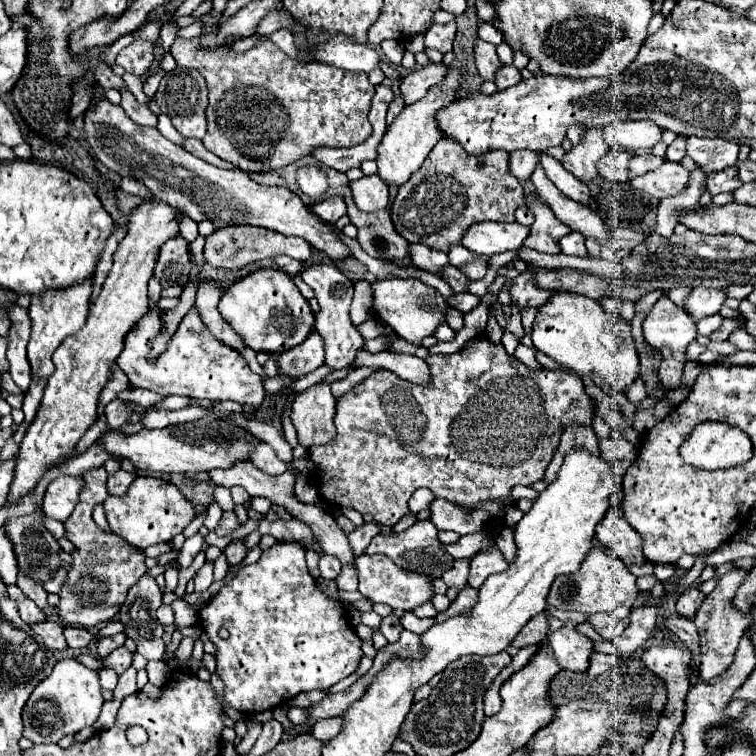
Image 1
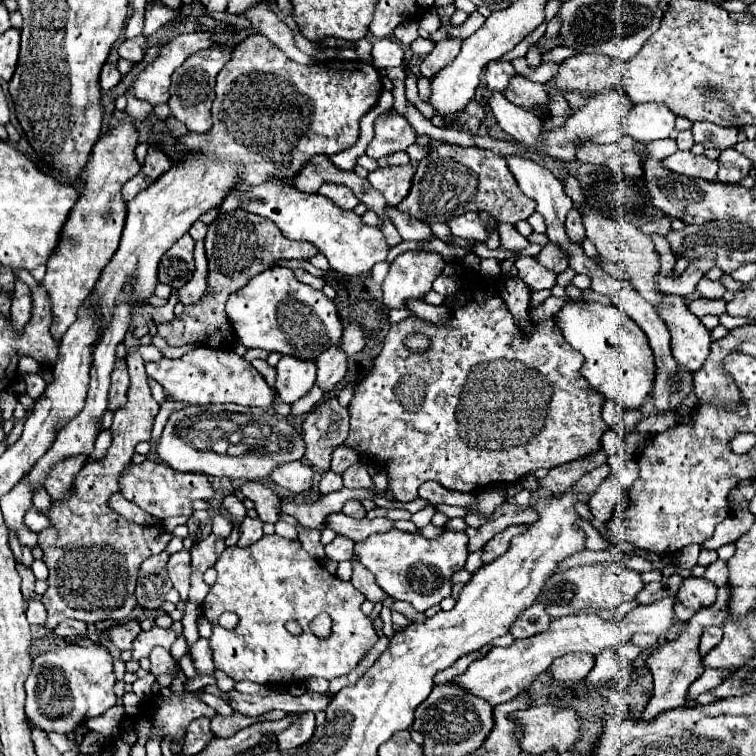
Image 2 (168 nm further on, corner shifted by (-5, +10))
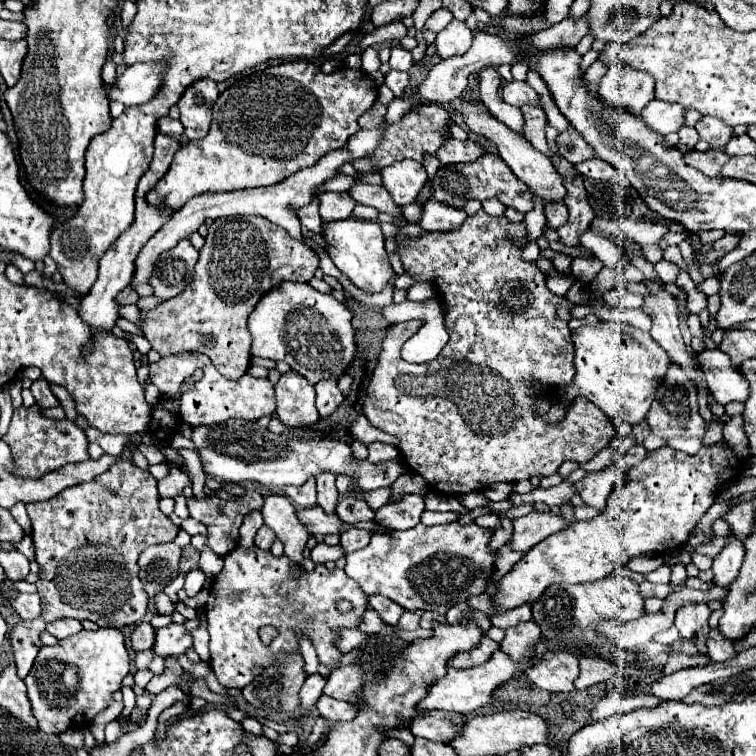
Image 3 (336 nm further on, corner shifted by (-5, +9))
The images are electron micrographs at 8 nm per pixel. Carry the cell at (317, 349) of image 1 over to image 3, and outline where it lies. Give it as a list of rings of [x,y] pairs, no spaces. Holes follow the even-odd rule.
[[[288,370],[286,374],[280,376],[274,388],[276,388],[276,414],[288,428],[310,426],[320,418],[314,406],[316,398],[314,386],[306,382],[306,378],[302,378],[300,374]]]

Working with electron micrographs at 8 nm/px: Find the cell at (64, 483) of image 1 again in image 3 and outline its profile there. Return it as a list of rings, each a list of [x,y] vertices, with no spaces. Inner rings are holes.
[[[20,406],[14,410],[10,428],[2,436],[2,440],[10,446],[14,462],[16,462],[16,476],[26,478],[42,478],[46,472],[58,470],[68,462],[82,462],[88,460],[88,440],[86,434],[72,422],[72,420],[50,420],[40,414],[40,406]]]

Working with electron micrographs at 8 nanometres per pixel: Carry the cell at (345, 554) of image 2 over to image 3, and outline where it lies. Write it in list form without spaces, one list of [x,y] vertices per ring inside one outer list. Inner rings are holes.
[[[350,528],[348,532],[344,532],[344,534],[340,536],[340,546],[342,546],[344,554],[354,552],[354,550],[364,548],[364,546],[370,542],[370,536],[372,536],[372,532],[370,532],[370,530],[362,530],[362,528]]]

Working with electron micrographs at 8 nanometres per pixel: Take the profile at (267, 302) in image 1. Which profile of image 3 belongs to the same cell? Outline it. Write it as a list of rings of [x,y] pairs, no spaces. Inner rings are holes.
[[[282,282],[282,286],[266,292],[250,312],[248,332],[252,334],[252,356],[284,360],[312,384],[324,378],[338,380],[352,364],[356,352],[350,320],[350,310],[330,294],[322,294],[310,284]]]

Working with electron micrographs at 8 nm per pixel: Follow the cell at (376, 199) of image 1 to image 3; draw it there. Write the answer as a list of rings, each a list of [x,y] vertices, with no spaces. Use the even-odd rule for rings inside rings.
[[[402,160],[382,170],[382,184],[398,206],[414,202],[426,180],[428,176],[424,166],[414,160]]]

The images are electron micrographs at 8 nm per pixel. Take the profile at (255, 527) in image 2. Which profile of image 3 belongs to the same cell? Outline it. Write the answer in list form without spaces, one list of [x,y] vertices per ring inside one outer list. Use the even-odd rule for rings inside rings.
[[[262,526],[262,528],[256,532],[254,544],[256,544],[258,548],[262,548],[262,550],[268,550],[268,548],[270,548],[270,544],[274,542],[274,538],[276,538],[276,534],[274,534],[268,526]]]

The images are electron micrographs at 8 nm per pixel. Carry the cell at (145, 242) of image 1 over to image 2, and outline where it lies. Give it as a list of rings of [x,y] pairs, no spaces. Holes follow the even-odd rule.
[[[248,35],[246,41],[242,41],[230,61],[224,65],[224,69],[218,73],[218,83],[216,83],[216,99],[212,103],[212,119],[214,119],[214,127],[204,133],[204,135],[194,135],[194,133],[186,133],[182,137],[178,137],[178,149],[186,151],[188,157],[186,161],[188,163],[174,163],[170,171],[166,171],[158,181],[154,181],[154,185],[150,185],[148,189],[144,189],[138,197],[134,197],[130,203],[128,203],[128,217],[126,217],[126,227],[124,227],[124,233],[122,233],[122,241],[120,241],[120,247],[118,251],[114,253],[114,257],[108,261],[108,265],[104,267],[104,273],[102,273],[102,279],[98,281],[98,285],[94,287],[92,291],[92,299],[100,303],[100,313],[102,313],[102,331],[106,329],[106,325],[110,325],[110,317],[112,317],[112,309],[114,309],[114,301],[122,289],[122,283],[130,281],[130,277],[134,275],[134,303],[132,307],[138,307],[138,305],[144,305],[142,299],[146,297],[152,297],[154,295],[154,287],[158,283],[156,279],[156,271],[158,271],[158,263],[160,263],[160,257],[166,253],[166,249],[170,249],[170,245],[182,237],[194,221],[198,221],[198,217],[210,209],[216,209],[218,205],[222,205],[222,201],[226,199],[226,195],[238,185],[238,183],[246,183],[246,185],[260,185],[260,183],[266,183],[268,179],[286,179],[286,177],[294,177],[296,173],[300,173],[304,169],[304,165],[314,157],[314,155],[334,155],[334,153],[340,153],[348,147],[352,147],[360,135],[360,119],[362,115],[366,115],[380,99],[380,93],[382,93],[382,81],[380,81],[380,73],[374,69],[374,65],[370,63],[364,63],[364,61],[358,61],[358,63],[348,63],[348,61],[328,61],[328,63],[316,63],[316,65],[298,65],[294,63],[292,59],[288,59],[274,43],[270,43],[264,35]]]

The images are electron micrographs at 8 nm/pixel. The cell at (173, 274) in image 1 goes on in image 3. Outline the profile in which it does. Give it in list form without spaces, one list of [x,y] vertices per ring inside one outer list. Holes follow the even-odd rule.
[[[182,240],[174,250],[162,254],[154,264],[150,280],[154,294],[162,300],[180,294],[186,286],[190,286],[196,262],[198,262],[198,250],[190,244],[190,240]]]

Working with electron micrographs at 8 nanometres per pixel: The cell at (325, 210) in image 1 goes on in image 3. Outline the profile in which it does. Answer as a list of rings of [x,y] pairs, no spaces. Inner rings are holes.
[[[322,192],[320,194],[320,216],[324,220],[344,220],[352,216],[358,202],[348,192]]]

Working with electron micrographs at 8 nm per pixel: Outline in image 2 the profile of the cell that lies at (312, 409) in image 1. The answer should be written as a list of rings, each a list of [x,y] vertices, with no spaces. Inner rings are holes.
[[[332,397],[312,409],[302,425],[306,441],[306,459],[320,475],[330,471],[332,451],[348,437],[348,409]]]

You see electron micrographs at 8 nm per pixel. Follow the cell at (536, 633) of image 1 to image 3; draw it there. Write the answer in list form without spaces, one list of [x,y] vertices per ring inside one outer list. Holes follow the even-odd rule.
[[[532,620],[520,622],[506,630],[506,636],[504,636],[500,648],[506,654],[510,654],[514,660],[522,662],[534,654],[534,644],[538,642],[538,638],[540,638],[540,630],[538,630],[536,622],[532,622]]]

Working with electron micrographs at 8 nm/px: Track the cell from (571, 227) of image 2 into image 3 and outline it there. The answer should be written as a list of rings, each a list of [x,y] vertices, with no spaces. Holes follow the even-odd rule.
[[[552,202],[544,206],[544,214],[548,220],[548,226],[558,230],[560,226],[564,226],[568,222],[568,208],[564,202]]]

